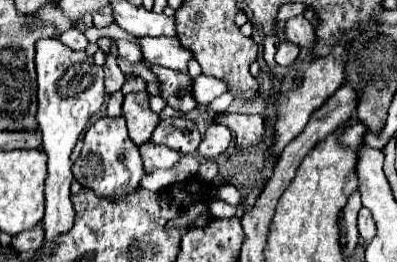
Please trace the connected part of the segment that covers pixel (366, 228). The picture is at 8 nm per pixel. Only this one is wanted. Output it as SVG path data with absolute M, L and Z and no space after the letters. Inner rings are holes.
M362 208L360 212L358 212L358 232L360 232L360 236L364 238L364 240L372 240L372 236L376 234L376 224L374 224L374 218L372 218L372 214L366 210L366 208Z

